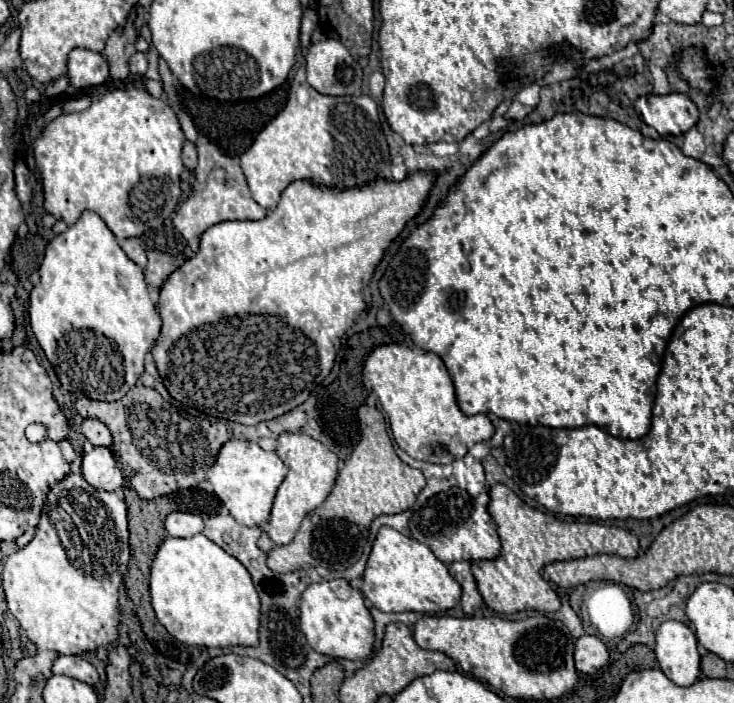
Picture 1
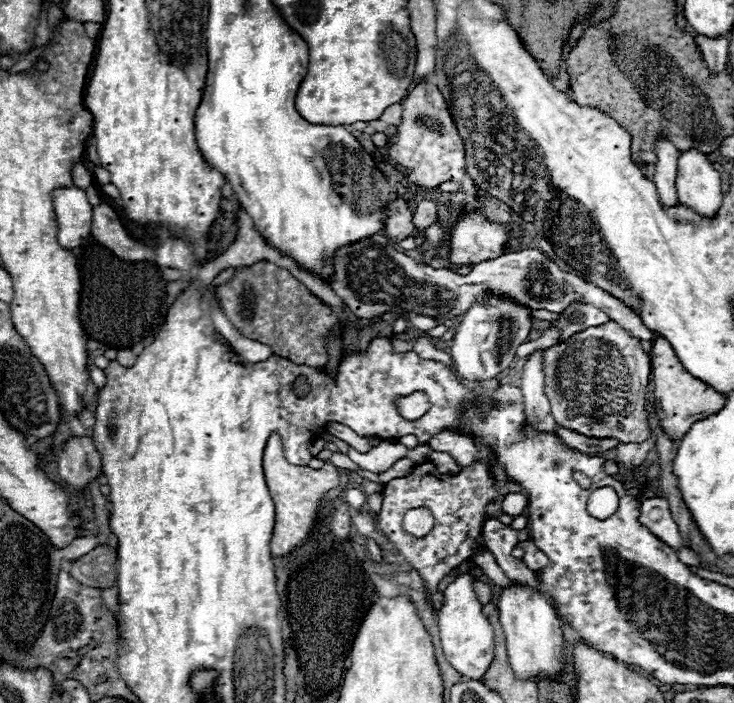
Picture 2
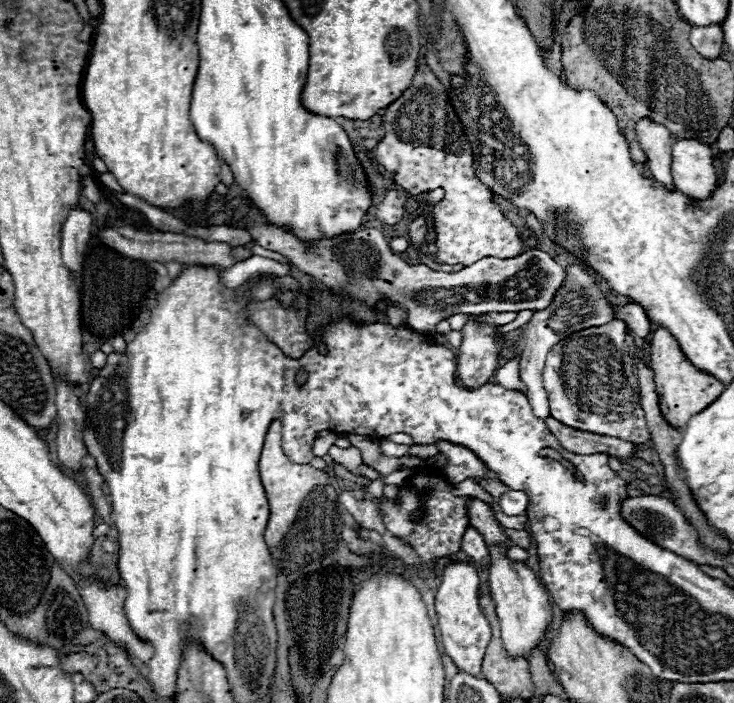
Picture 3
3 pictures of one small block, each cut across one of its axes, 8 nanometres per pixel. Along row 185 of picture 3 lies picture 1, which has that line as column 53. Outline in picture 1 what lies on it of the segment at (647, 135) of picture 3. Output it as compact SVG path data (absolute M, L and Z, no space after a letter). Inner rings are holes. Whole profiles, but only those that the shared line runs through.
M58 656L52 664L52 674L64 674L90 686L100 680L100 674L96 672L96 668L90 662L82 660L80 656Z

